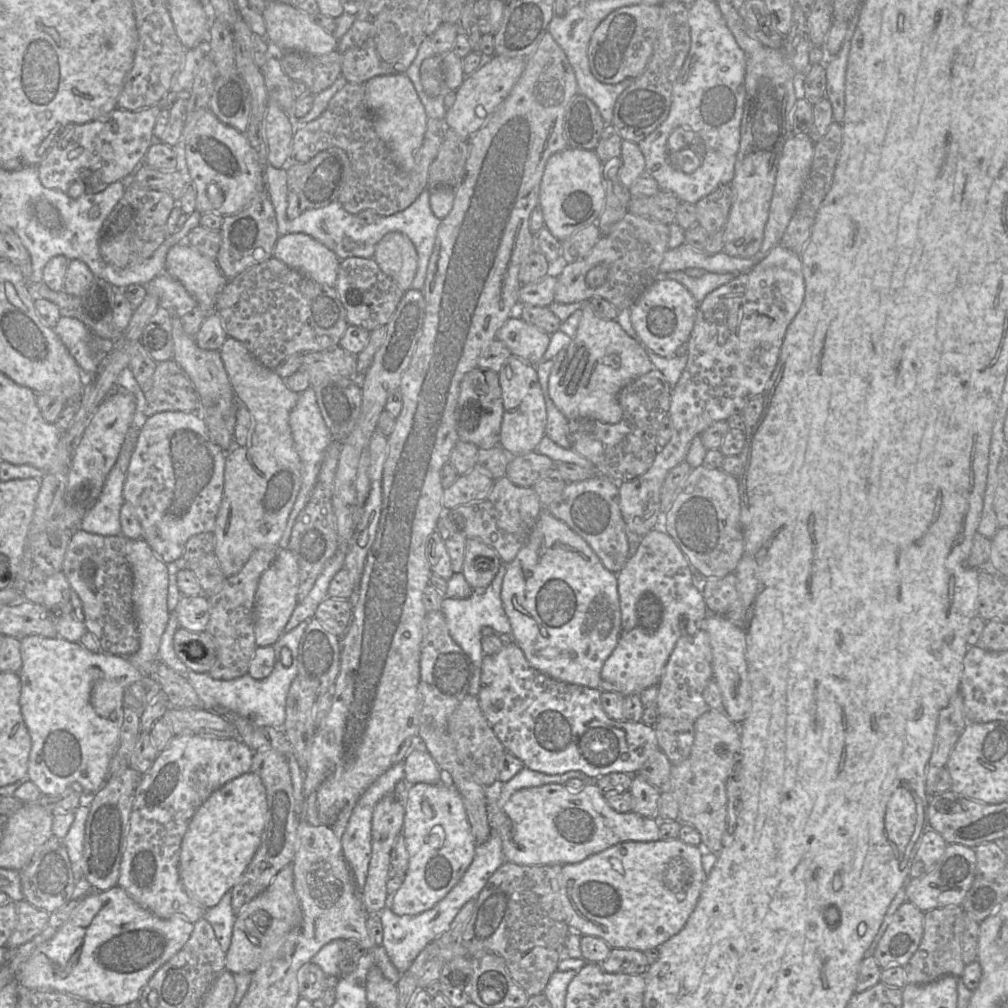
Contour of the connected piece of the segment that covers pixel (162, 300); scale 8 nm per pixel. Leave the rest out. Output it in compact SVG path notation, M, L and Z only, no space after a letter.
M166 272L156 276L143 286L147 294L156 296L159 299L160 306L169 309L180 318L197 305L196 300L185 287Z

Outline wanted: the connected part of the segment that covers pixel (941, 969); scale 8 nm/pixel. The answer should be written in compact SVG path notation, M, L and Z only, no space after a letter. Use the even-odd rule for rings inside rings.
M950 905L925 912L921 942L904 966L908 984L928 984L946 975L961 978L965 968L962 959L964 914L962 907L958 905Z

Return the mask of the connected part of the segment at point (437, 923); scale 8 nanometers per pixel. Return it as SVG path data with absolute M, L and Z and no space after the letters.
M492 829L487 841L476 846L474 859L459 882L433 908L418 915L396 915L389 906L384 907L378 914L383 928L382 946L395 968L403 974L406 972L422 950L432 941L448 931L451 923L470 900L475 900L485 887L491 875L506 861L502 840Z

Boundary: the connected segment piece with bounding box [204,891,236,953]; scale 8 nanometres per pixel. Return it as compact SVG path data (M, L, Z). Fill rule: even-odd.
M226 892L216 906L207 909L204 918L212 926L222 951L227 953L230 948L233 927L236 921L236 915L232 910L231 892Z

